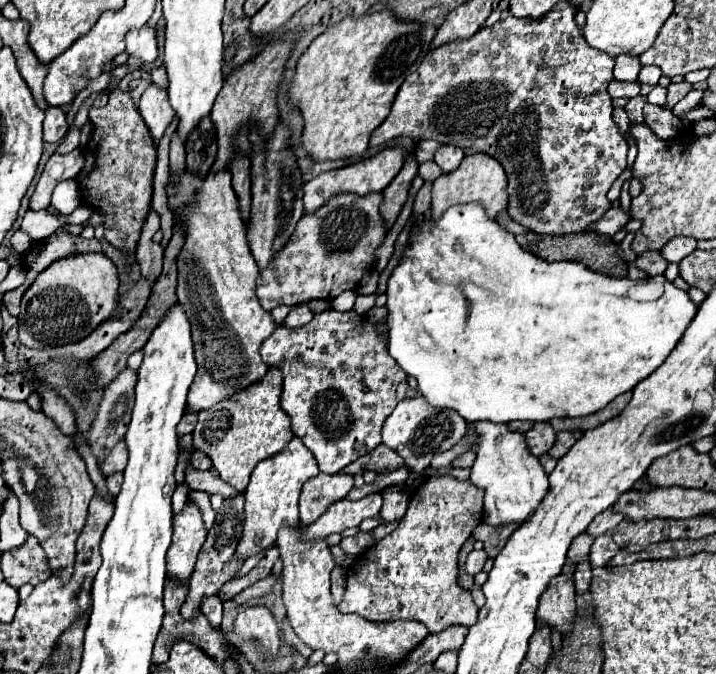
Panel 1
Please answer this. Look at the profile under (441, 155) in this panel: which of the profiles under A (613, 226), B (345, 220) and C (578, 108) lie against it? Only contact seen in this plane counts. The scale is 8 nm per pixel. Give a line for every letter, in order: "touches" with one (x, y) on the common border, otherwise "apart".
A: apart
B: apart
C: touches (455, 145)

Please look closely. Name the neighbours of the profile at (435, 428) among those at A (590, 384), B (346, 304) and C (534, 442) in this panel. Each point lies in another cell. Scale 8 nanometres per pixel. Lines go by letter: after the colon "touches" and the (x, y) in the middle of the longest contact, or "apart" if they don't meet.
A: touches (445, 407)
B: apart
C: apart

